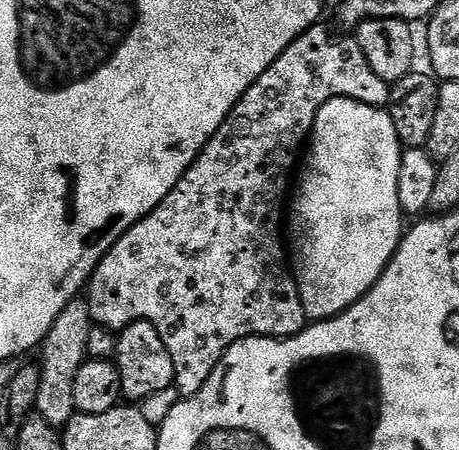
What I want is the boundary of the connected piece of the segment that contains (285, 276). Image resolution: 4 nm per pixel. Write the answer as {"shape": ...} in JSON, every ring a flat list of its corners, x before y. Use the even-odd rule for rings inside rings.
{"shape":[[317,22,311,28,307,28,269,66,266,74,262,74,262,78,258,78,258,82,254,82,254,86,250,86,250,90,246,90,246,94,234,105,231,114,224,119,220,129,213,134,208,145,202,149,195,162,186,170,186,174,182,174,178,186,174,186,174,190,170,190,170,194,166,194,164,201,153,212,146,214,134,226,130,226,130,230,126,230,126,234,122,234,122,238,118,238,118,242,114,242,114,246,104,255,102,262,98,262,98,266,92,272,92,279,86,285,86,303,93,325,119,330,136,320,145,320,158,330,158,334,162,334,162,342,166,342,166,350,170,350,170,358,174,358,174,374,176,375,174,387,180,392,181,397,198,394,198,390,202,390,202,386,206,386,210,374,214,374,214,370,224,359,226,350,234,342,244,340,247,336,275,336,277,338,296,336,306,327,302,298,296,285,293,269,290,267,286,240,282,235,282,229,286,224,286,197,290,192,288,175,291,172,293,175,298,164,298,157,301,155,306,141,312,135,312,127,318,110,326,102,339,96,345,96,375,108,384,108,388,103,390,91,387,82,378,78,378,74,374,74,374,70,370,70,370,62,366,62,366,54,362,54,362,46,358,46,355,38,351,35,335,36,330,29,323,28,322,25,323,23]]}

